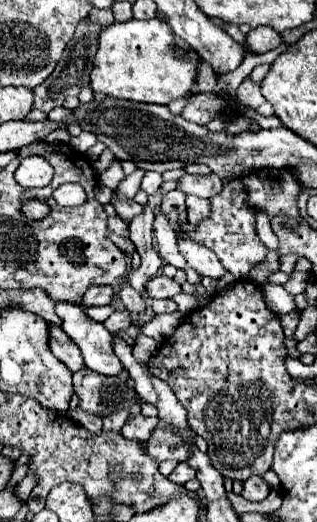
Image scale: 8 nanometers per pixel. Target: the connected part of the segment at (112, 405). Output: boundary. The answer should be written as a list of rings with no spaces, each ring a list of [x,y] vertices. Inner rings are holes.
[[[92,369],[74,373],[74,391],[80,397],[78,407],[82,411],[106,417],[118,409],[130,409],[138,403],[138,393],[126,385],[120,377],[98,375]]]

